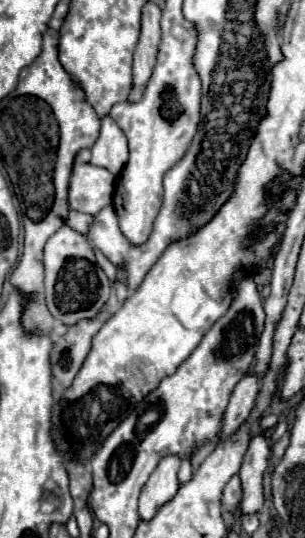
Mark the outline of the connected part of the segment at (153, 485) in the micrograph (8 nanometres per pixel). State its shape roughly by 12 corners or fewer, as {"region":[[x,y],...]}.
{"region":[[165,455],[139,497],[139,515],[153,519],[179,489],[179,455]]}

